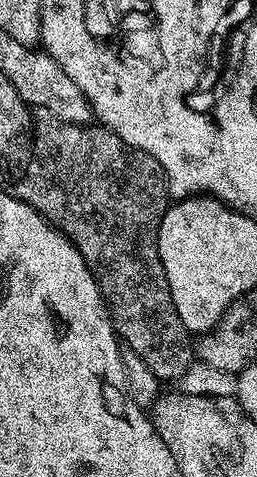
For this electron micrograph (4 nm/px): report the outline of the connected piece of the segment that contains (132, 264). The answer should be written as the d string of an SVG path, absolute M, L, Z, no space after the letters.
M47 109L37 110L32 121L32 133L32 156L28 164L38 171L34 185L42 189L42 195L38 195L38 206L34 209L42 214L42 207L48 201L46 220L78 248L88 263L102 298L106 300L110 320L114 322L114 331L121 344L129 352L140 355L140 359L144 359L159 378L181 378L192 364L192 349L186 346L188 334L176 311L176 303L172 303L172 291L168 291L168 279L158 254L158 224L168 208L166 177L160 163L144 150L124 143L120 135L101 124L76 125Z

